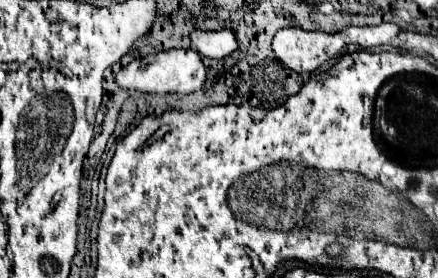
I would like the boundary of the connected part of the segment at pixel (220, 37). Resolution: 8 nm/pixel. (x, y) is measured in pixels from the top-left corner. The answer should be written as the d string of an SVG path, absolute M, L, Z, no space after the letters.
M195 30L191 34L191 48L197 50L205 58L225 58L233 50L237 50L237 42L231 30L217 30L217 32L201 32Z

